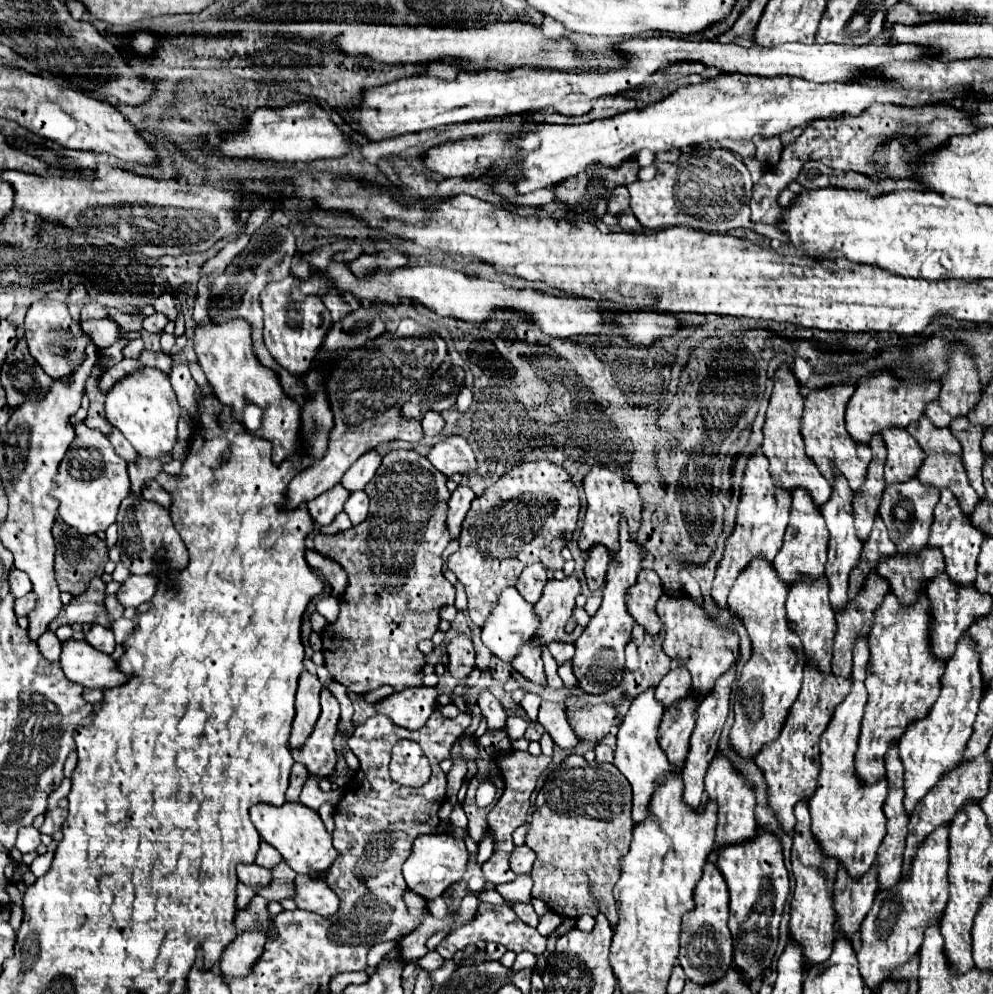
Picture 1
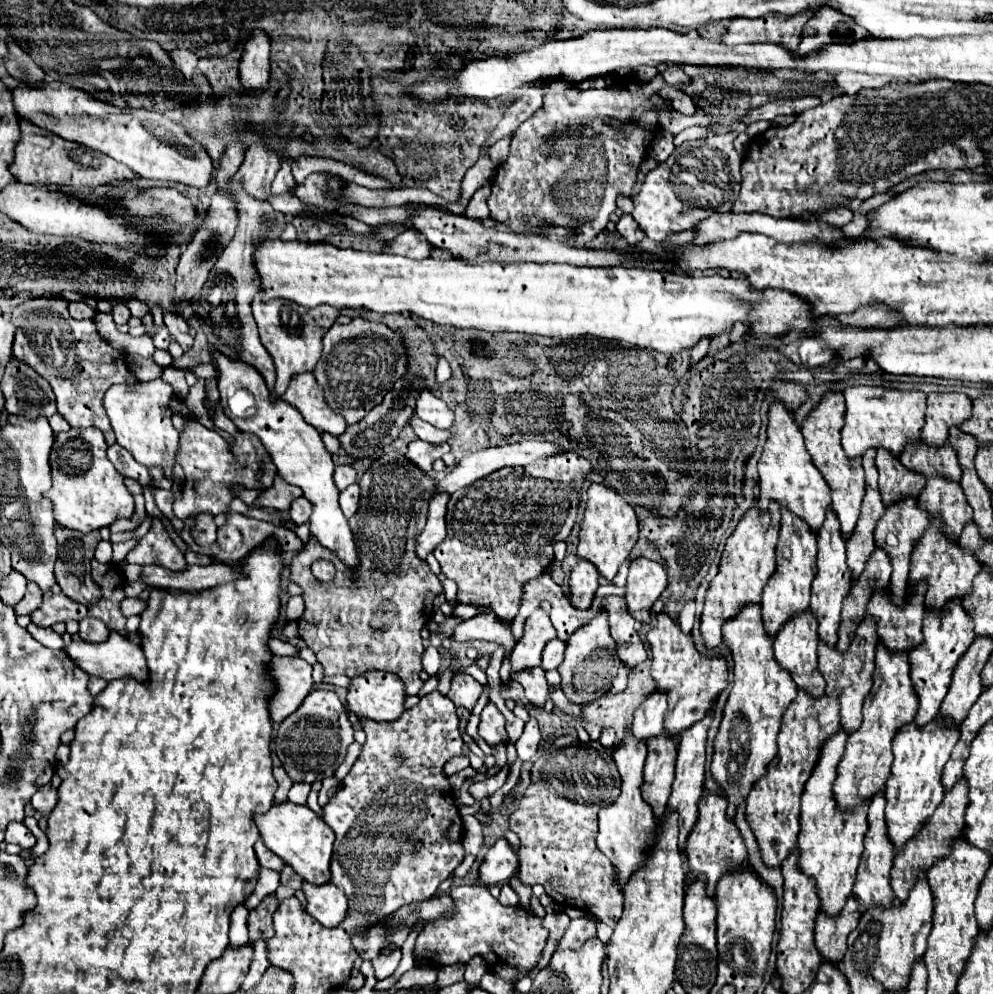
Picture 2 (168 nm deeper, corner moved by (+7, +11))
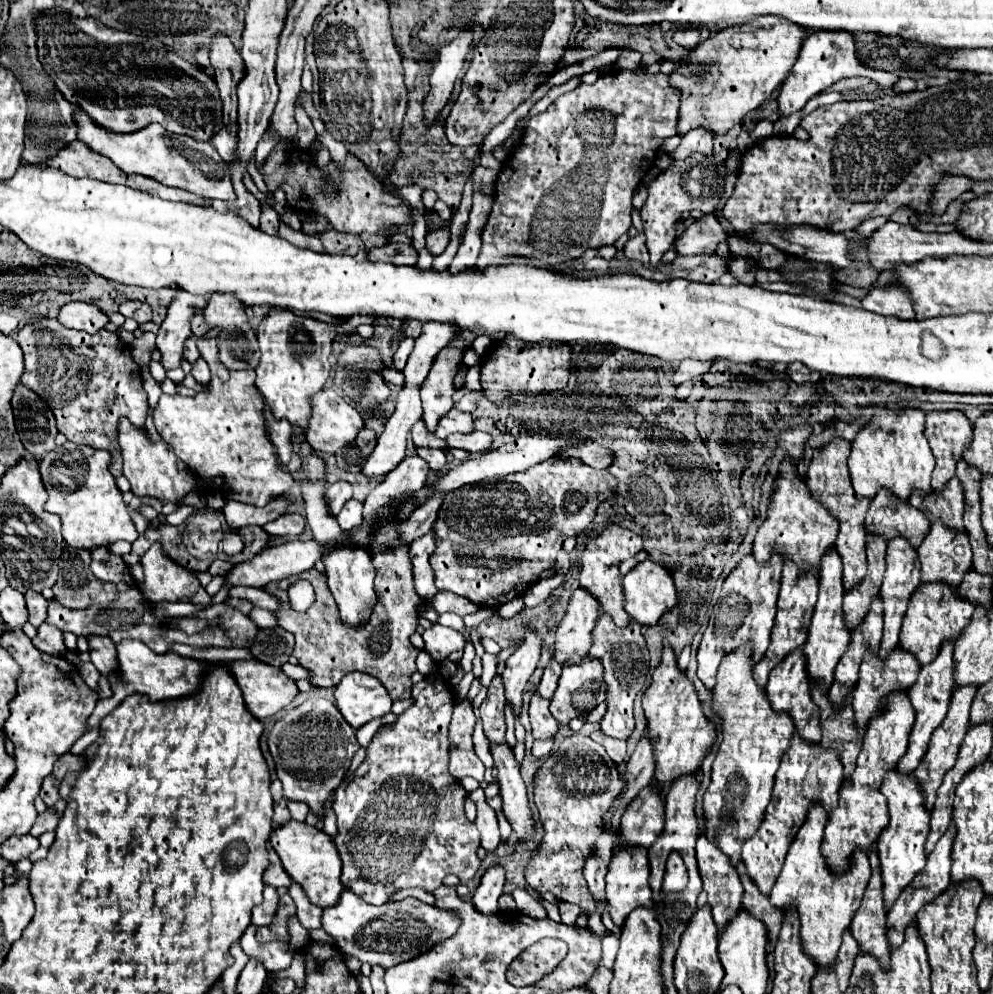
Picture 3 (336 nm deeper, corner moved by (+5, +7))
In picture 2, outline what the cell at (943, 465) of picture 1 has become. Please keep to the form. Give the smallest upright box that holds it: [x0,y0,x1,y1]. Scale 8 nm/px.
[918,478,972,538]

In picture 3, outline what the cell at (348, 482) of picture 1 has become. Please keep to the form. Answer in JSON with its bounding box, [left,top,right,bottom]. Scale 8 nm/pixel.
[326,482,352,514]

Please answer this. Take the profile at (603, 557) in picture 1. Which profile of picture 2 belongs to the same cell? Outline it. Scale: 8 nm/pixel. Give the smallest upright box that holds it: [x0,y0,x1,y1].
[570,560,598,608]

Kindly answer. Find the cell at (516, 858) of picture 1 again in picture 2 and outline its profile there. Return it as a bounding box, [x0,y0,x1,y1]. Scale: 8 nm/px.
[480,838,532,908]

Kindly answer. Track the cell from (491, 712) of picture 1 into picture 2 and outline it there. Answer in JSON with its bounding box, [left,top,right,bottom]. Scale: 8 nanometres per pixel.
[478,702,506,746]

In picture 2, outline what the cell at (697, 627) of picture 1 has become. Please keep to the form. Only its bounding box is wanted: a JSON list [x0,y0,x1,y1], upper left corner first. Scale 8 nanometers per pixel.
[646,616,728,736]

